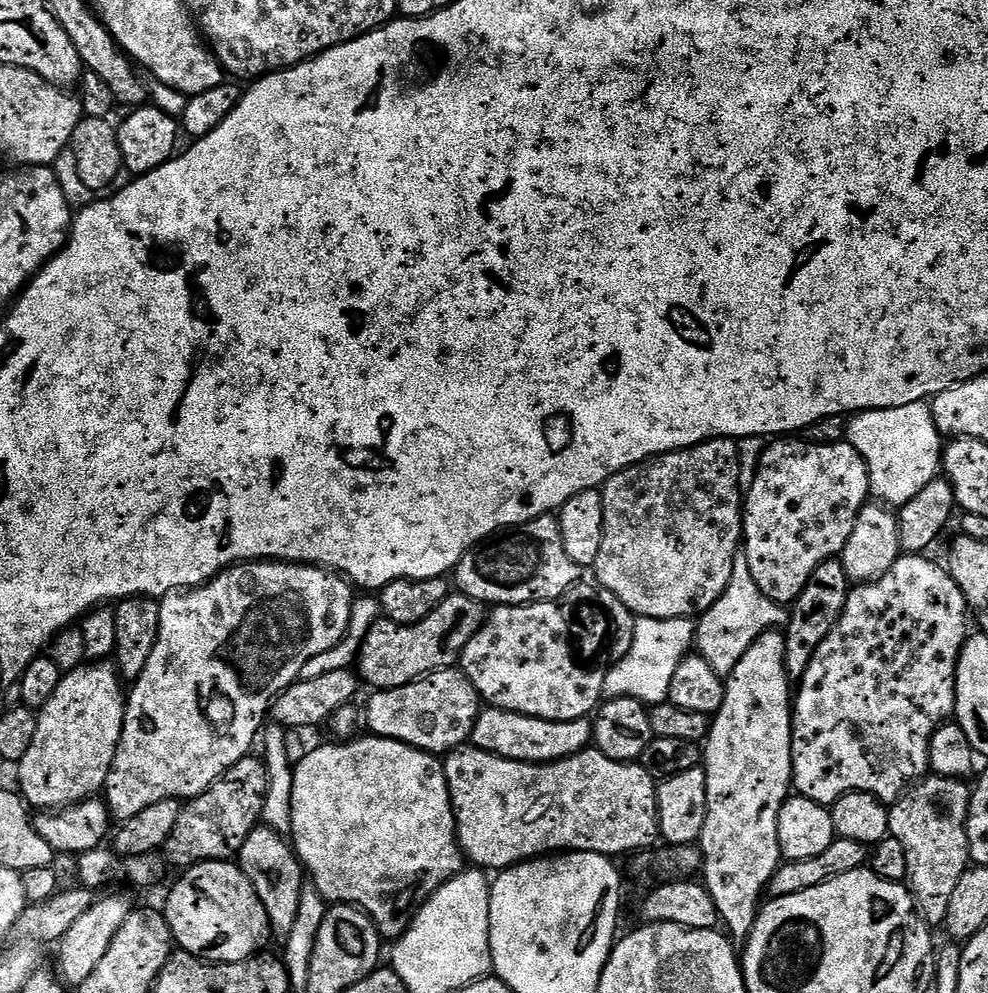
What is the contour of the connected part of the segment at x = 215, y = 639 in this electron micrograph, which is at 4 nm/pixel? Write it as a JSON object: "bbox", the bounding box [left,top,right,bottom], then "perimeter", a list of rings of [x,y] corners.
{"bbox":[106,560,354,822],"perimeter":[[[254,560],[242,564],[233,564],[224,572],[219,572],[213,580],[201,584],[199,588],[190,588],[181,592],[170,592],[160,600],[160,629],[158,642],[154,646],[154,654],[150,654],[150,662],[146,662],[146,670],[131,685],[124,706],[124,729],[118,742],[116,757],[108,775],[106,785],[106,803],[109,813],[123,822],[142,814],[150,806],[163,800],[187,802],[194,796],[200,796],[218,779],[223,777],[230,766],[237,764],[241,758],[253,751],[252,743],[257,743],[262,729],[270,716],[270,705],[281,692],[301,679],[304,667],[315,656],[324,656],[331,650],[328,640],[320,640],[320,631],[337,632],[344,636],[348,632],[348,623],[352,620],[352,592],[354,588],[343,576],[326,568],[317,568],[315,564],[290,564],[287,560]]]}

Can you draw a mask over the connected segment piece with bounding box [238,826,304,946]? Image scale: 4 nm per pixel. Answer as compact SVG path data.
M258 826L251 832L249 838L246 838L246 842L243 843L242 850L238 857L240 868L246 874L249 882L254 886L259 901L262 902L262 906L266 909L269 933L273 941L275 942L276 940L278 942L277 945L280 946L286 944L292 930L294 930L299 900L301 899L301 894L304 889L304 883L302 883L302 868L289 846L283 840L285 839L281 833L267 826Z

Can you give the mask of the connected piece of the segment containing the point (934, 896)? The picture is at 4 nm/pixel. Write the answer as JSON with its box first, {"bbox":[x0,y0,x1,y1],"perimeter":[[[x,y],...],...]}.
{"bbox":[888,774,972,925],"perimeter":[[[929,774],[912,785],[899,800],[888,810],[888,830],[891,836],[902,842],[906,850],[906,870],[908,879],[906,887],[916,901],[917,909],[925,924],[943,925],[946,910],[950,908],[950,894],[958,886],[958,878],[968,871],[970,857],[968,854],[968,807],[972,801],[972,788],[963,779],[951,780],[945,776]]]}

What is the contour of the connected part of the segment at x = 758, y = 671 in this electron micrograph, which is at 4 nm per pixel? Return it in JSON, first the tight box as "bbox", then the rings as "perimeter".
{"bbox":[698,630,794,941],"perimeter":[[[773,630],[763,632],[759,638],[742,654],[738,666],[726,678],[724,686],[724,701],[722,706],[711,717],[712,728],[708,732],[708,738],[702,748],[702,767],[706,774],[706,826],[702,826],[702,834],[698,841],[700,855],[702,857],[702,883],[707,888],[710,898],[714,898],[714,906],[718,906],[718,914],[726,929],[727,935],[733,941],[747,941],[748,935],[752,932],[752,927],[756,921],[756,913],[762,907],[760,895],[766,892],[766,889],[772,883],[772,875],[782,863],[780,854],[780,843],[778,842],[778,814],[782,810],[785,800],[790,795],[792,782],[792,717],[794,715],[794,692],[788,689],[790,677],[786,670],[786,642],[784,641],[784,632]]]}

